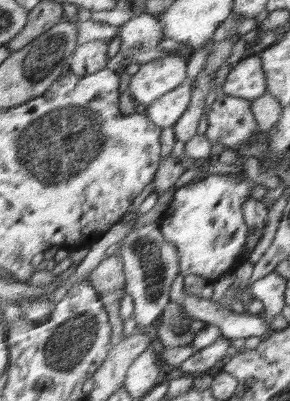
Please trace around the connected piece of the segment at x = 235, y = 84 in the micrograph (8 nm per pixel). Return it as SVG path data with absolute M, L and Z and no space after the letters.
M252 55L240 61L224 82L225 94L251 101L268 93L268 80L264 70L264 60L260 55Z

